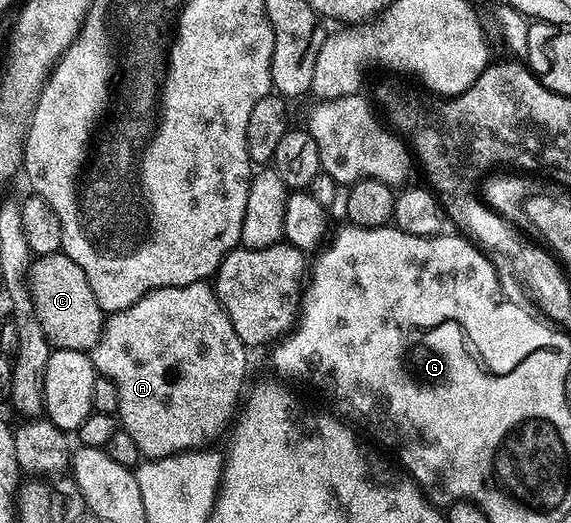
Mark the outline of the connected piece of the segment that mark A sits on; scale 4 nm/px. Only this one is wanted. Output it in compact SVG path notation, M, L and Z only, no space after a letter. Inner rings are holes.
M205 281L153 290L140 300L136 300L136 304L117 311L116 318L118 318L118 354L114 354L114 342L110 339L110 334L104 332L98 343L94 345L92 361L95 371L101 377L111 378L116 384L118 389L118 413L116 417L121 429L126 430L128 436L132 436L132 440L136 440L139 455L146 460L167 458L173 454L181 454L184 450L200 448L209 443L206 441L212 439L223 428L230 416L232 418L235 415L236 407L239 405L238 397L242 394L242 381L246 378L246 354L248 354L248 347L240 340L240 336L236 336L236 328L232 328L232 322L228 320L228 312L224 312L220 300L214 295L213 285L209 281Z

